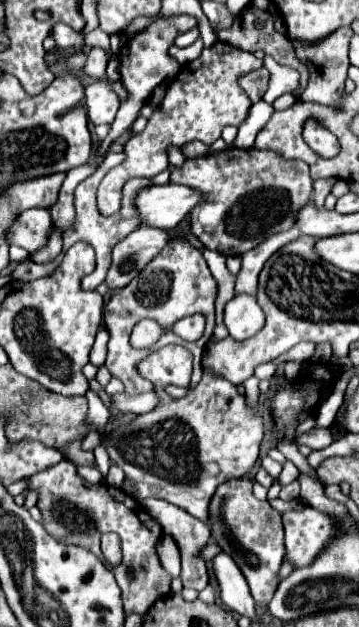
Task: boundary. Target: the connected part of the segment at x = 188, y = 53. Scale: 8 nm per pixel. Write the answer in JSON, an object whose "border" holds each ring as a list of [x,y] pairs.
{"border":[[[198,39],[198,41],[194,41],[190,47],[184,47],[184,49],[180,49],[180,47],[176,47],[176,45],[172,45],[170,49],[168,49],[168,55],[170,57],[174,57],[180,65],[184,65],[184,63],[188,63],[188,61],[192,61],[192,59],[196,59],[200,53],[202,53],[202,39]]]}

